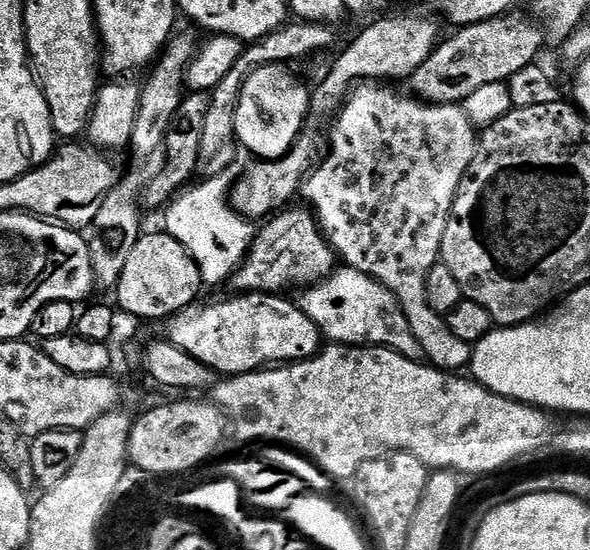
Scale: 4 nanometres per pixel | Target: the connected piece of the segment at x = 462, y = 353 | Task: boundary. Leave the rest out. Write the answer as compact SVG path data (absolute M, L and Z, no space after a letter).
M363 80L347 95L343 105L339 107L333 118L335 123L331 126L331 134L329 130L329 149L326 151L322 161L307 175L301 187L301 198L308 202L304 203L313 211L315 220L319 224L319 229L323 231L324 238L331 245L336 255L346 265L353 267L357 272L365 272L365 276L377 280L382 286L389 288L389 292L393 292L393 296L399 301L405 316L409 320L409 328L413 332L417 344L421 344L423 358L437 370L463 372L470 367L472 345L458 339L457 336L453 336L453 332L449 332L447 320L444 316L453 308L457 308L457 304L464 301L464 296L461 292L461 284L457 284L457 279L453 277L453 272L449 272L447 266L437 263L441 258L445 224L451 215L453 200L457 196L457 188L461 184L461 180L465 176L465 172L469 168L469 164L473 160L477 149L477 127L471 122L470 116L462 105L450 102L445 104L424 102L414 96L408 96L406 93L403 95L401 91L394 90L391 86L394 85L384 84L379 80Z

